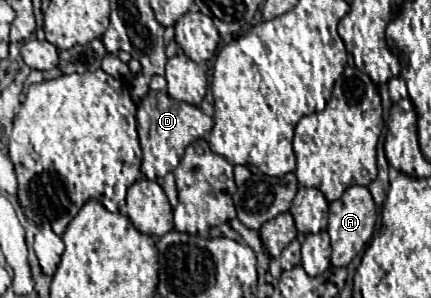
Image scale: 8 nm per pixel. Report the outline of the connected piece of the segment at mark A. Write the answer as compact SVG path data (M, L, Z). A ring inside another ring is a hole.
M351 185L345 189L345 193L337 201L333 201L329 205L327 231L331 235L331 249L333 249L331 265L333 267L347 267L351 263L351 259L367 247L367 243L373 235L373 229L375 229L375 221L377 221L377 207L375 207L375 201L367 187Z

